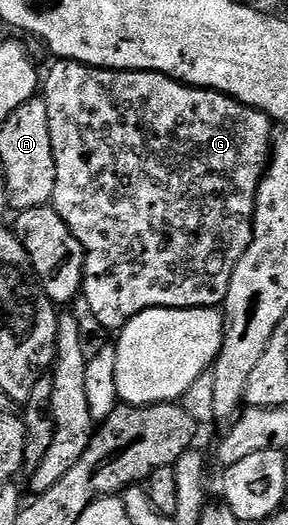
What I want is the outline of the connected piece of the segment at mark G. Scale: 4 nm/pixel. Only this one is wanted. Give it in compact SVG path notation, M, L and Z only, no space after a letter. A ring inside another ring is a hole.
M61 59L53 62L55 65L44 73L44 100L48 107L48 131L52 131L52 155L56 159L56 191L52 208L68 223L72 235L80 239L80 243L86 252L86 262L84 263L84 279L82 280L81 296L86 297L86 305L90 308L90 313L94 316L94 321L102 329L114 329L120 331L136 315L140 315L149 309L213 309L221 306L228 295L228 287L232 283L232 275L236 271L236 263L244 259L244 251L252 243L254 234L254 208L256 207L256 195L262 182L262 174L266 172L266 166L272 156L272 122L270 116L261 113L259 109L248 107L236 99L232 99L223 93L217 93L215 89L197 89L194 85L185 85L183 81L173 81L171 77L166 77L163 73L148 73L145 71L123 71L121 69L95 69L92 65L82 65L78 61L64 61Z

